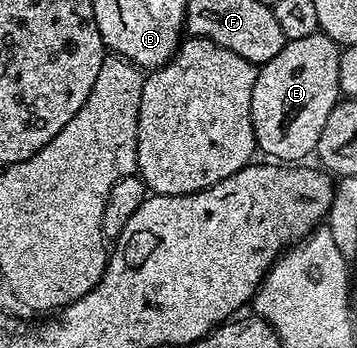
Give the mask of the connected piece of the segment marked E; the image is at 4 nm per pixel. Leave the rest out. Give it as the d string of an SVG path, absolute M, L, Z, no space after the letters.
M314 32L309 34L309 38L297 38L296 40L288 40L287 45L281 50L281 54L277 54L277 58L273 58L268 64L262 65L257 74L257 82L253 86L253 102L251 103L251 121L253 122L253 134L255 135L255 147L260 153L264 152L264 157L270 158L275 162L303 162L307 155L314 153L319 146L321 138L321 130L325 130L325 122L329 118L329 114L335 108L341 99L339 91L339 83L337 82L337 62L341 48L334 40L330 40L328 36L322 32Z

